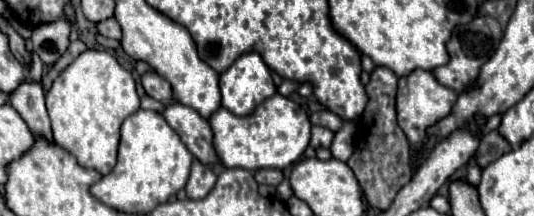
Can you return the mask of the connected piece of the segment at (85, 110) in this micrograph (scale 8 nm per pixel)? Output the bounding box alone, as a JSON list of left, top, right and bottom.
[47,49,139,175]

